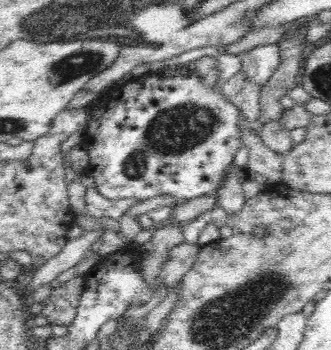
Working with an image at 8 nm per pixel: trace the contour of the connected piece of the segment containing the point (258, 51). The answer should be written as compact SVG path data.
M268 44L253 47L247 52L238 52L241 58L241 70L246 74L247 80L258 85L265 85L278 69L280 52L277 44Z

